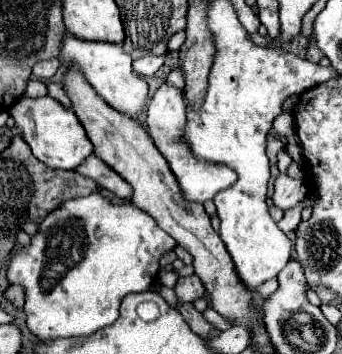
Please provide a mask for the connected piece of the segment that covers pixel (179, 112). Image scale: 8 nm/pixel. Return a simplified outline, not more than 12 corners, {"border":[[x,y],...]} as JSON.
{"border":[[161,85],[147,131],[181,197],[205,203],[237,181],[185,145],[183,91]]}

